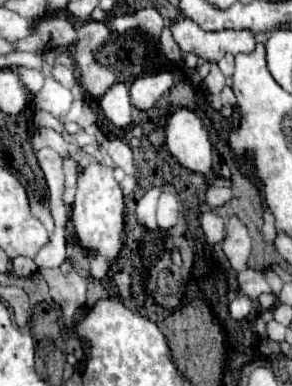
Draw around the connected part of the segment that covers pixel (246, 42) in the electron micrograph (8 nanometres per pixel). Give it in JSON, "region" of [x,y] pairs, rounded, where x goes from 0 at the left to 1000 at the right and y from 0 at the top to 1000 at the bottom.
{"region":[[[644,47],[589,57],[589,88],[630,140],[671,135],[692,155],[712,161],[747,161],[774,135],[863,135],[863,124],[877,119],[870,88],[856,78],[699,83],[671,57]]]}

